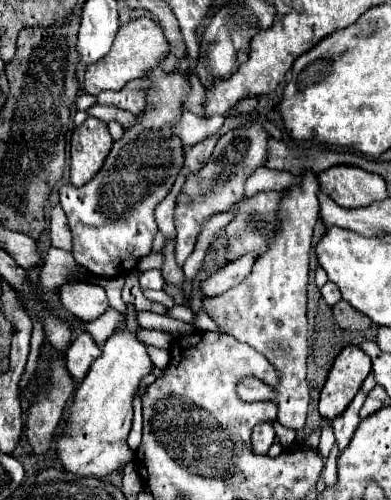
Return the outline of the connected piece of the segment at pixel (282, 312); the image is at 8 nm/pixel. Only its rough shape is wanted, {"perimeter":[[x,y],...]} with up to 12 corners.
{"perimeter":[[318,181],[282,193],[278,223],[252,273],[204,299],[224,333],[266,355],[278,423],[308,412],[308,261]]}

